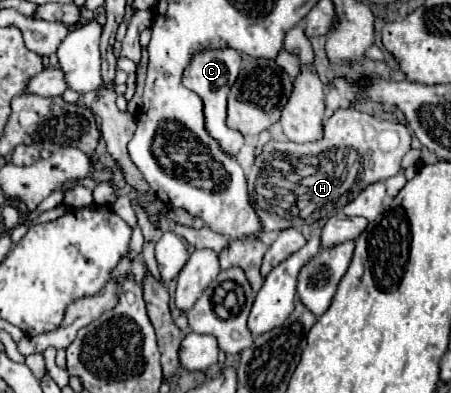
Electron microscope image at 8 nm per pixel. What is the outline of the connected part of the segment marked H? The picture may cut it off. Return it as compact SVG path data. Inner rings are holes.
M355 108L337 110L331 118L323 122L323 138L315 142L289 142L289 140L269 140L261 154L255 158L249 174L247 174L247 186L249 186L249 200L259 214L263 228L269 232L277 232L281 228L289 226L303 226L317 222L319 218L327 218L337 212L337 208L345 206L365 184L373 184L377 180L387 180L395 176L401 170L401 158L411 148L411 128L403 122L391 122L381 120L371 114L365 114Z

